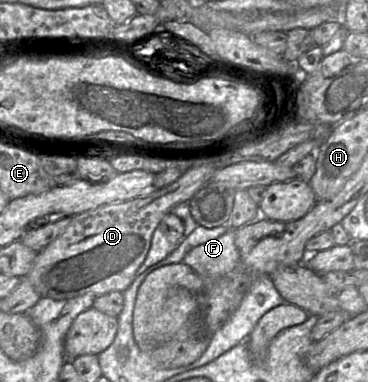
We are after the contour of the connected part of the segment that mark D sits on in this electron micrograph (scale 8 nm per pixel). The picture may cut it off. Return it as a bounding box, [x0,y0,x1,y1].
[25,165,217,299]

